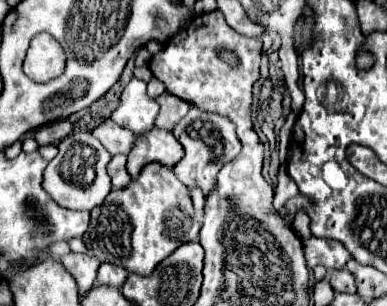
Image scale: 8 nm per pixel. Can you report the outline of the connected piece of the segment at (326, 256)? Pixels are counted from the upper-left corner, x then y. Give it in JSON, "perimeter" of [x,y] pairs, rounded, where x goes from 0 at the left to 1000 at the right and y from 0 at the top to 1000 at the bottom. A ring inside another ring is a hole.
{"perimeter":[[[804,771],[798,784],[783,791],[783,817],[788,817],[788,850],[793,850],[798,882],[819,863],[829,863],[840,876],[871,876],[876,882],[907,843],[907,830],[897,824],[897,810],[881,791],[814,778],[814,771]]]}

